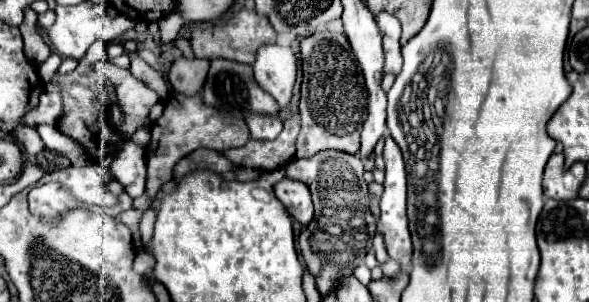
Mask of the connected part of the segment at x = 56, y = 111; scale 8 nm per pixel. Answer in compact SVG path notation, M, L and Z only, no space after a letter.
M47 84L45 86L45 92L41 94L41 98L39 98L39 106L33 110L33 112L29 112L29 116L27 116L27 126L37 126L37 124L55 124L57 122L57 118L63 114L63 102L59 102L59 98L61 98L61 86L59 84Z

